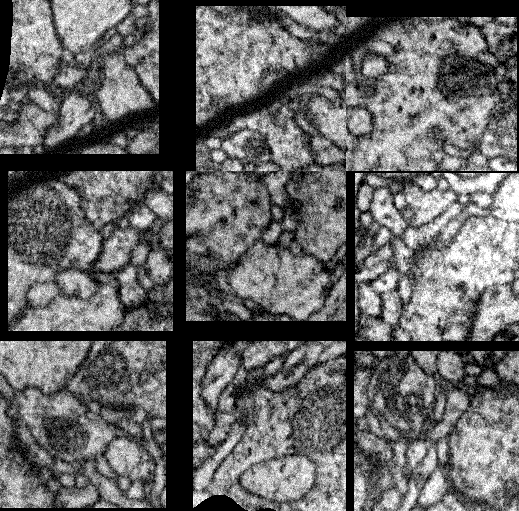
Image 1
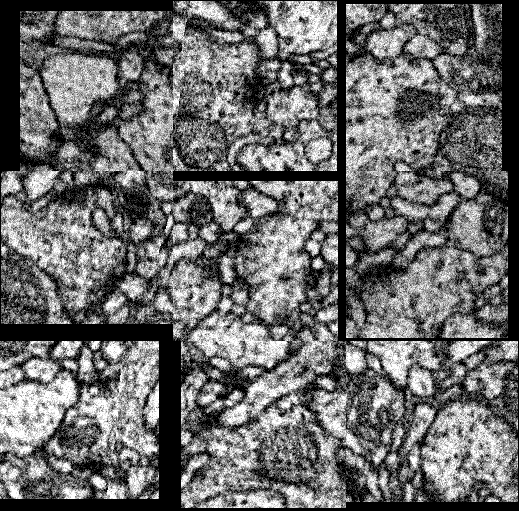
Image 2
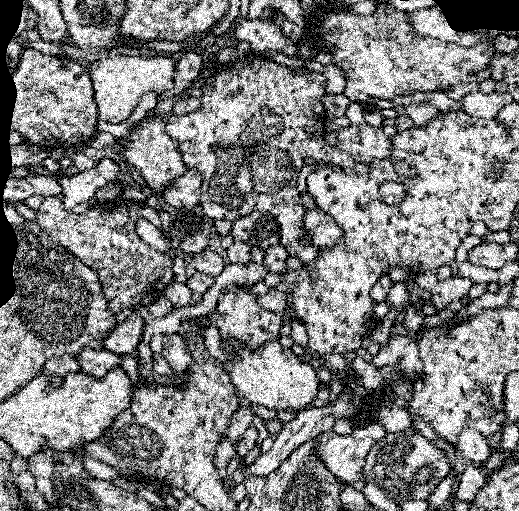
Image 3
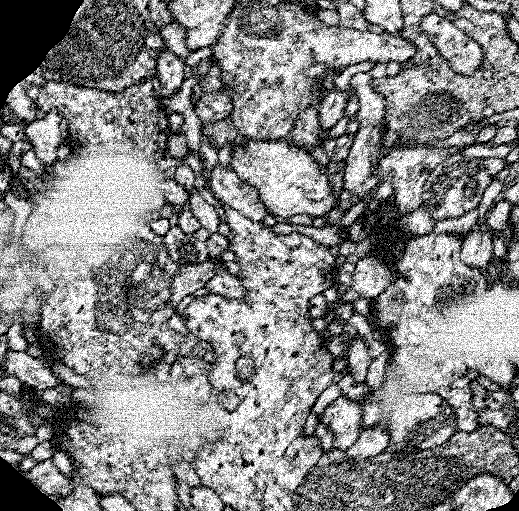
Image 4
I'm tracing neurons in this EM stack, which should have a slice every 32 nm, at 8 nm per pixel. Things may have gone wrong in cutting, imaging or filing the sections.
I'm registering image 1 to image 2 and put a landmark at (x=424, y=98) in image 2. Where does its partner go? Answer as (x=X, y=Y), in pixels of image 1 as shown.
(x=470, y=71)

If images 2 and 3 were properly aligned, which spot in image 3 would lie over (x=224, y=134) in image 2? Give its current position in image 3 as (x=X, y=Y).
(x=296, y=159)

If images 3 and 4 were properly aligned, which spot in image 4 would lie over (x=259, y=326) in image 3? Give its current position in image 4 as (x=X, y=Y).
(x=247, y=202)

